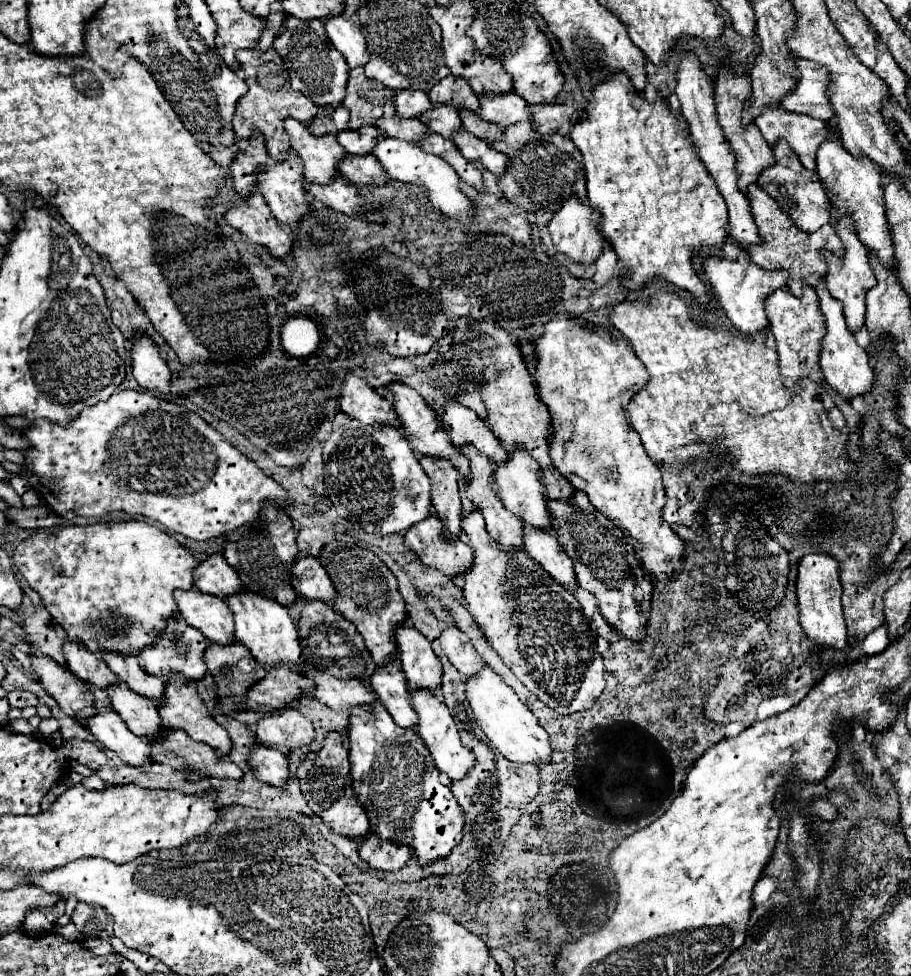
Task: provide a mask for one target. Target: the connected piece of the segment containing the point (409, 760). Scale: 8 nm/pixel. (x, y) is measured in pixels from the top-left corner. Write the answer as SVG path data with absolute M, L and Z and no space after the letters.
M380 702L352 708L348 740L352 788L370 818L370 830L382 840L412 848L422 868L446 858L464 836L464 812L452 790L440 784L424 740L414 730L396 726Z

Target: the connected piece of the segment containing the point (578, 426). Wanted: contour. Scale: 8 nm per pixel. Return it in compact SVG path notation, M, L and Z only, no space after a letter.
M558 314L544 326L544 334L536 342L536 378L538 396L552 414L552 438L550 456L554 466L568 482L580 492L590 496L592 506L612 520L632 542L636 558L646 576L656 580L672 578L682 570L684 540L664 522L662 508L666 504L666 492L662 486L660 468L648 458L640 436L630 424L628 404L648 384L648 372L636 358L632 346L622 336L612 336L602 326L582 326L580 320Z

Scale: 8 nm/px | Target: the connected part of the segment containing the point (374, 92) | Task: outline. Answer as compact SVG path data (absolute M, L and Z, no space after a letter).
M364 68L350 70L344 100L344 106L350 110L350 128L360 130L366 124L374 124L378 118L394 118L394 94L396 90L368 78Z

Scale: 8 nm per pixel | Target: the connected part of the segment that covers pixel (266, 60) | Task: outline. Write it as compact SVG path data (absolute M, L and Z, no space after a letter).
M238 50L236 58L240 62L240 76L248 84L248 94L238 102L236 114L234 114L234 132L238 138L252 138L252 134L260 132L266 138L266 148L268 156L272 162L284 162L290 152L290 138L284 132L284 120L286 118L296 118L302 124L310 124L318 108L312 104L304 94L292 90L288 82L288 70L284 66L284 60L276 54L276 50L268 50L266 54L260 54L258 50Z

